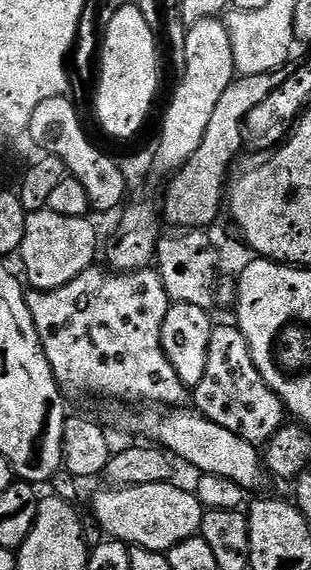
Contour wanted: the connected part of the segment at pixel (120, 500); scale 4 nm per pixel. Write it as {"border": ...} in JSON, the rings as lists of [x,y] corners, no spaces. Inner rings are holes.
{"border":[[[177,483],[153,484],[152,486],[106,486],[103,492],[94,496],[94,520],[106,531],[105,535],[111,540],[123,540],[128,545],[139,544],[148,550],[167,553],[176,542],[184,542],[184,538],[199,535],[202,526],[202,503],[193,491],[177,488]]]}

